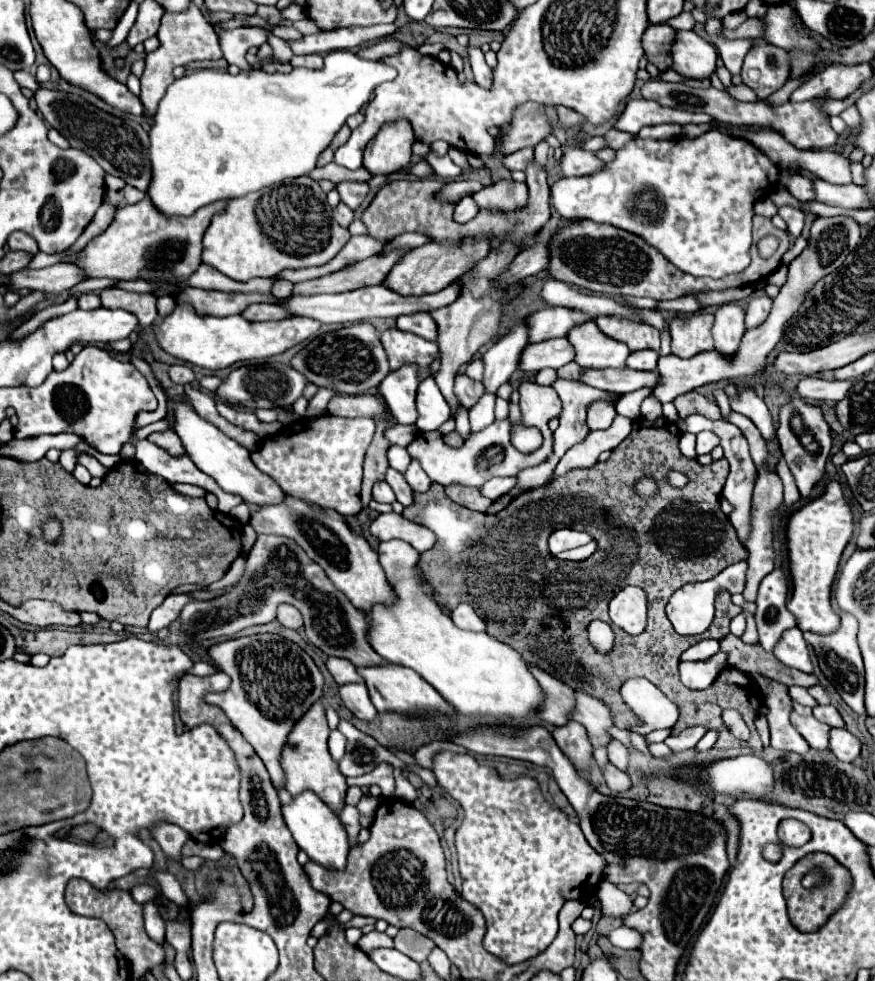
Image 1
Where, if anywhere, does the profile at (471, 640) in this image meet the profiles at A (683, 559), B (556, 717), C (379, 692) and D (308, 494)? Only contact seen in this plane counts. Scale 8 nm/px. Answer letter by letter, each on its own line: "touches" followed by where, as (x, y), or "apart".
A: touches (431, 586)
B: touches (539, 685)
C: touches (423, 679)
D: apart

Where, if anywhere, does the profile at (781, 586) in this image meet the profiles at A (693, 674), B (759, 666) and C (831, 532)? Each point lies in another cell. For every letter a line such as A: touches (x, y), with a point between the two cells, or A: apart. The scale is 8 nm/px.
A: apart
B: touches (763, 647)
C: touches (789, 596)

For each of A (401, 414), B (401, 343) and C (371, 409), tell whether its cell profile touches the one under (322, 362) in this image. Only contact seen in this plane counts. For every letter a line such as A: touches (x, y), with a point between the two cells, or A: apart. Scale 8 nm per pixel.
A: touches (381, 381)
B: touches (385, 351)
C: touches (355, 394)

